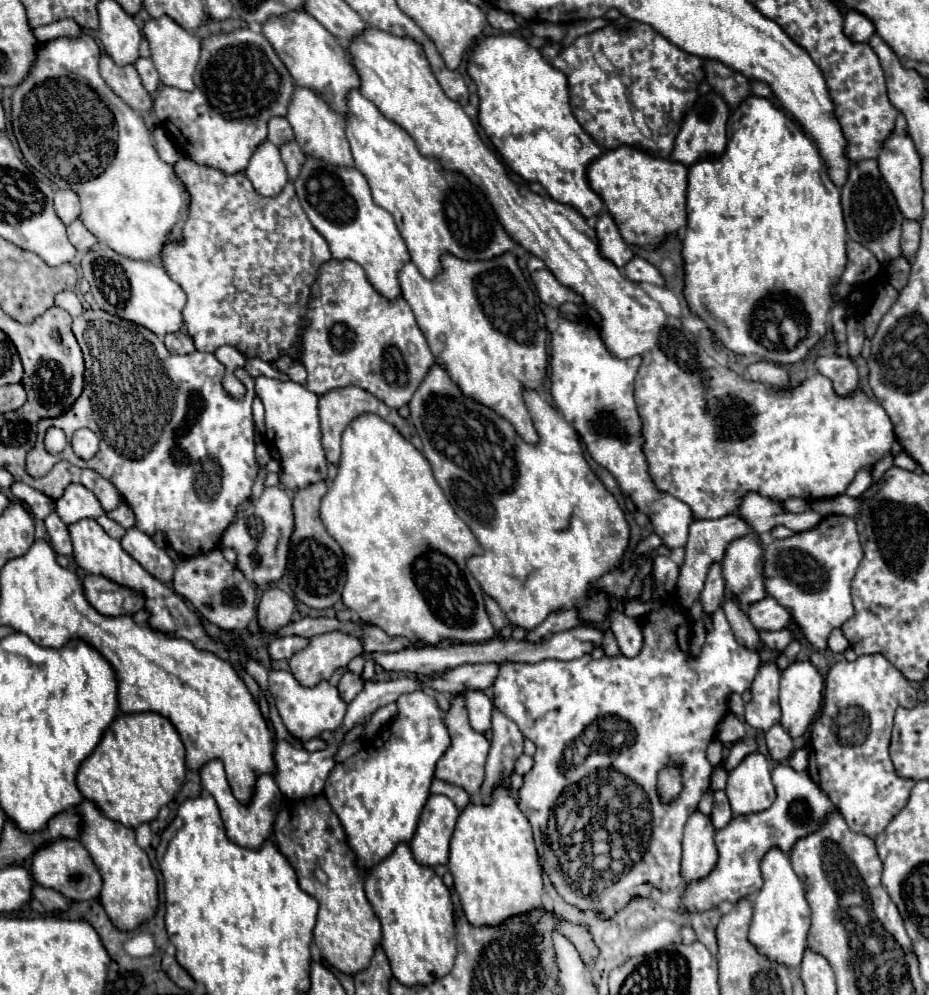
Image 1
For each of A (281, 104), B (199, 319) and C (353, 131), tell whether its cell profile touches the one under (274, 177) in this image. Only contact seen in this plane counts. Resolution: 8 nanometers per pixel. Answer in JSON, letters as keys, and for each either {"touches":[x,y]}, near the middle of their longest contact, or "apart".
{"A":{"touches":[253,153]},"B":{"touches":[257,191]},"C":"apart"}

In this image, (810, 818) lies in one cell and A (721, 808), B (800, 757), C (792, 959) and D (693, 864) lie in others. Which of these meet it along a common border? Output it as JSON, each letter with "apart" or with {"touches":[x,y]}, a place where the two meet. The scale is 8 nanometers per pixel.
{"A":{"touches":[726,824]},"B":{"touches":[795,769]},"C":{"touches":[760,864]},"D":{"touches":[716,861]}}

